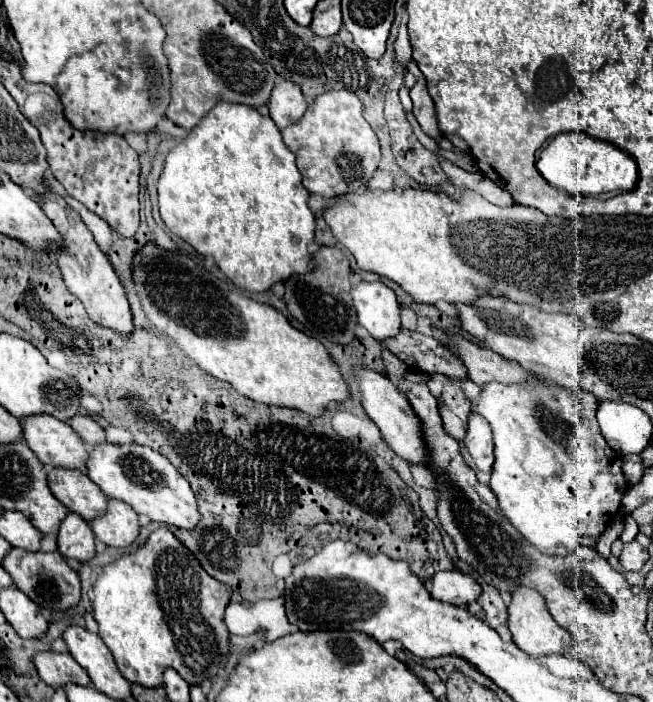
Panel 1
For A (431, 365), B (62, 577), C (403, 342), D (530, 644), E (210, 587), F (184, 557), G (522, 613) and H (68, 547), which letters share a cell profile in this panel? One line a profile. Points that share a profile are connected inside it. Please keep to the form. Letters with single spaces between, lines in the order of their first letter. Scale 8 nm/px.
A C
B
D G
E F
H

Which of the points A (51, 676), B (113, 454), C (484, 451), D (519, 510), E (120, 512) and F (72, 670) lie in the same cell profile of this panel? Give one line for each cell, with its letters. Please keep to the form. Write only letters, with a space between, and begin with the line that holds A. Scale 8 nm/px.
A F
B
C
D
E

